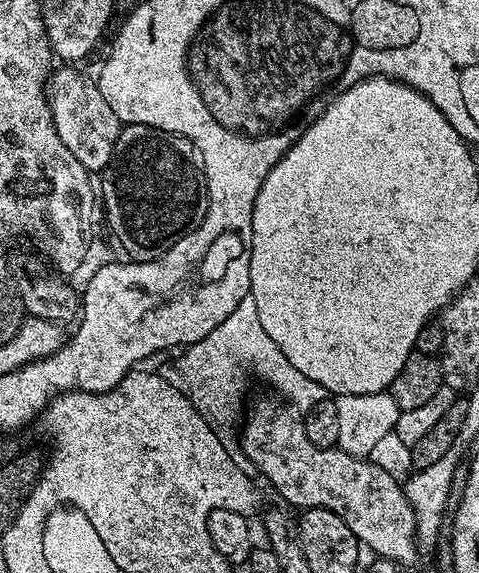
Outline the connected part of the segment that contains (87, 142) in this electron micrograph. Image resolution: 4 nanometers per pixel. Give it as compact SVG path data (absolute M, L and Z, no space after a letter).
M79 68L63 69L67 70L56 69L49 78L49 101L57 136L61 136L61 144L81 160L87 171L102 172L115 151L121 129L119 117L113 108L109 108L109 100L101 96L99 83L94 77L86 78Z

